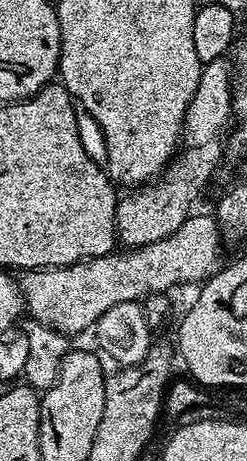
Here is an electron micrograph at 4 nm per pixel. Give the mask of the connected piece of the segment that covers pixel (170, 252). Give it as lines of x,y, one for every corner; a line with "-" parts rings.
192,214
182,226
169,238
155,242
145,248
123,250
110,256
98,256
92,260
79,260
76,264
67,264
63,268
41,268
27,270
21,276
21,291
26,311
31,312
31,320
55,328
61,333
83,332
94,329
95,324
109,310
109,306
117,306
117,302
139,302
149,296
170,293
170,288
178,284
202,285
211,279
221,267
219,261
219,244
221,233
219,222
214,215
199,216

